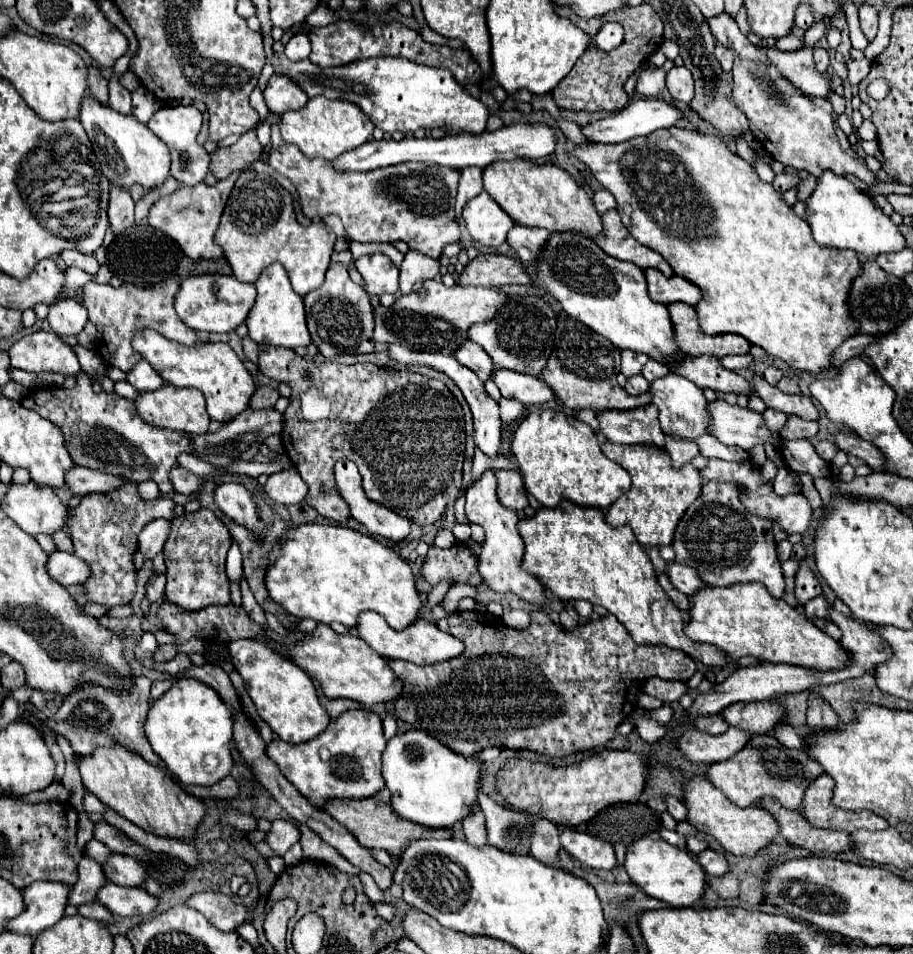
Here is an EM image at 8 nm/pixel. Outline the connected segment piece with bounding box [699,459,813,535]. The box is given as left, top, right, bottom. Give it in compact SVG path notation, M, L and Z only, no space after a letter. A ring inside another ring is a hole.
M709 459L707 467L699 471L701 477L705 481L731 481L731 483L737 483L737 489L739 489L739 499L743 501L743 505L747 507L747 511L755 513L757 517L763 517L763 519L769 519L773 523L777 523L787 535L793 535L793 533L803 533L811 521L811 505L809 501L805 499L805 495L791 495L791 497L779 497L775 495L773 491L773 483L771 481L765 481L761 477L761 467L757 467L753 463L753 459L747 459L747 461L741 461L741 463L735 463L735 461L721 461L721 459Z

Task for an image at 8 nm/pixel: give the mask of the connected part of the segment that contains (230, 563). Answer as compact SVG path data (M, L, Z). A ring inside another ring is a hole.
M233 541L229 553L227 553L227 575L229 575L229 581L231 581L231 601L235 605L241 603L241 591L239 591L239 579L241 579L241 551L239 551L239 545Z

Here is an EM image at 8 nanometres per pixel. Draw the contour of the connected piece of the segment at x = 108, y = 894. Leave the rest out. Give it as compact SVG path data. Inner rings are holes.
M107 881L99 893L97 893L97 901L107 907L113 915L119 917L131 917L131 915L147 915L155 909L157 899L153 895L149 895L145 889L141 887L121 887L115 885L111 881Z

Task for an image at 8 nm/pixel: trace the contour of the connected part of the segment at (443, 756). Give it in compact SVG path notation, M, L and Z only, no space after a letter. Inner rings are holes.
M415 729L397 733L383 751L383 779L391 791L391 809L405 821L415 821L429 829L453 827L469 813L477 801L479 769L481 763L477 759L465 759Z

